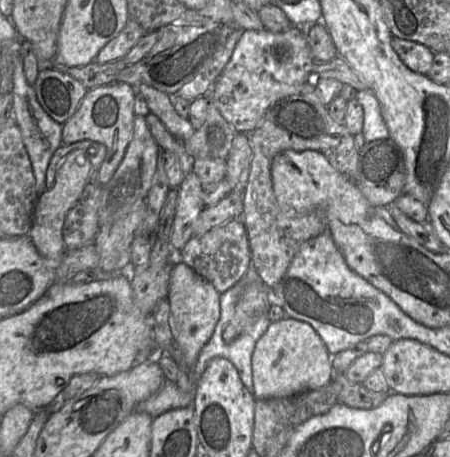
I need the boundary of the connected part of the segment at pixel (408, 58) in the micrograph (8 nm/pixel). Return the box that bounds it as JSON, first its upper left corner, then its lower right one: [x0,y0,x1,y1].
[391,37,434,75]

